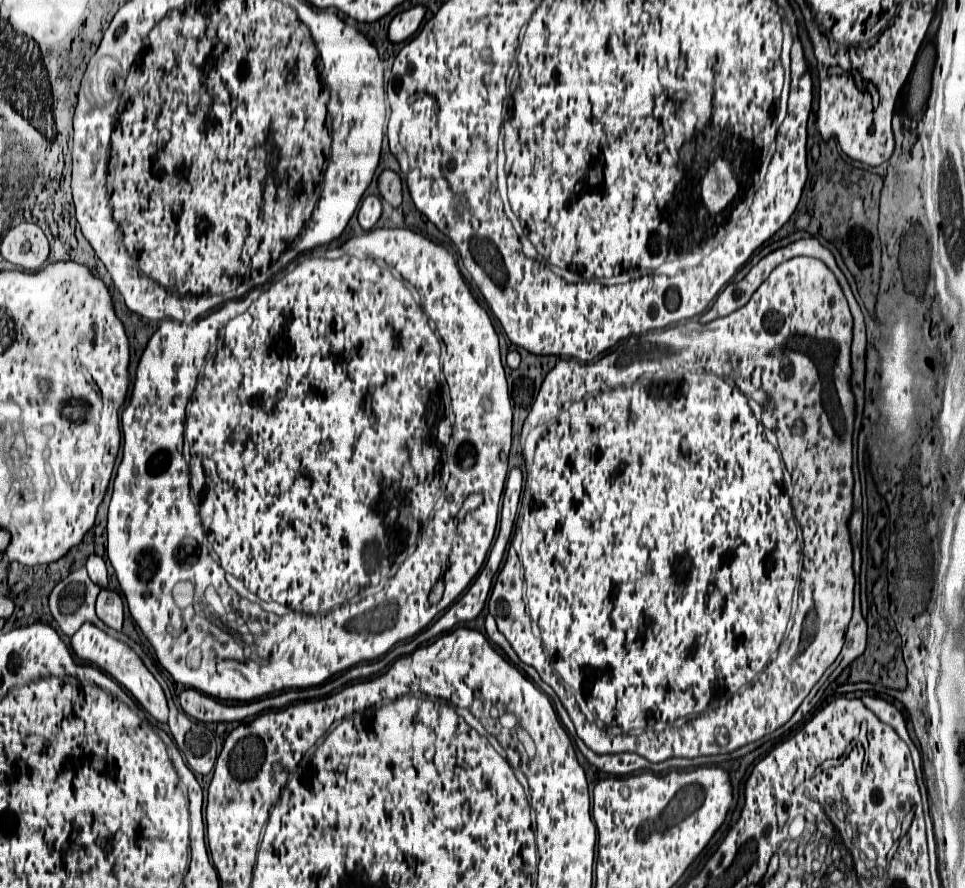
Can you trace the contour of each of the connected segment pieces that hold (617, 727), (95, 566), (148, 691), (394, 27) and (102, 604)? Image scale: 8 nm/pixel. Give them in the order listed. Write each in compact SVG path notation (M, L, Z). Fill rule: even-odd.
M790 258L790 260L786 260L786 262L784 262L784 264L780 264L780 266L776 266L776 268L774 268L774 272L772 272L772 274L770 274L770 276L768 276L768 278L766 278L766 280L764 280L764 282L762 282L762 284L760 284L760 288L758 288L758 290L756 290L756 292L754 292L754 296L752 296L752 298L750 298L750 302L748 302L748 304L746 304L746 306L744 306L744 308L740 308L740 310L736 310L736 312L732 312L732 314L728 314L728 316L724 316L724 318L718 318L718 320L712 320L712 322L710 322L710 324L701 324L701 323L700 323L700 322L698 322L698 320L680 320L680 322L676 322L676 324L668 324L668 326L666 326L666 328L656 328L656 329L662 329L662 332L652 332L652 331L653 331L653 330L649 330L649 331L648 331L648 334L640 334L640 336L630 336L630 338L628 338L628 340L624 340L624 342L620 342L620 344L618 344L618 346L615 346L615 345L616 345L616 344L614 344L614 346L612 346L612 350L610 350L610 352L608 352L608 354L606 354L606 356L602 356L602 358L600 358L600 360L596 360L596 359L597 359L597 358L598 358L598 357L599 357L599 356L596 356L596 358L594 358L594 360L590 360L590 363L592 363L592 364L589 364L589 363L587 363L587 364L582 364L582 363L580 363L580 362L576 362L576 360L569 360L569 359L568 359L568 357L567 357L567 358L566 358L566 359L563 359L563 360L560 360L560 362L558 362L558 364L556 364L556 366L554 366L554 368L552 368L552 370L550 370L550 372L548 372L548 374L546 374L546 378L544 378L544 382L542 382L542 386L540 386L540 390L539 390L539 392L538 392L538 395L537 395L537 396L536 396L536 398L535 398L535 400L534 400L534 402L533 402L533 404L532 404L532 405L531 405L531 408L530 408L530 414L528 414L528 418L526 418L526 420L525 420L525 422L524 422L524 424L523 424L523 427L522 427L522 431L521 431L521 436L520 436L520 441L521 441L521 443L522 443L522 445L523 445L523 444L524 444L524 442L525 442L525 439L526 439L526 437L527 437L527 436L528 436L528 434L530 434L530 431L531 431L531 430L536 430L536 428L540 428L540 438L538 438L538 440L536 440L536 452L534 452L534 460L532 460L532 466L530 466L530 468L528 468L528 474L526 474L526 496L524 496L524 502L522 502L522 508L520 508L520 512L518 512L518 521L517 521L517 525L516 525L516 528L515 528L515 531L514 531L514 534L513 534L513 537L512 537L512 539L511 539L511 542L510 542L510 547L509 547L509 550L508 550L508 554L507 554L507 558L506 558L506 561L505 561L505 563L504 563L504 565L503 565L503 567L502 567L502 568L501 568L501 570L500 570L500 571L499 571L499 573L498 573L498 575L497 575L497 578L496 578L496 582L495 582L495 584L494 584L494 585L493 585L493 588L492 588L492 594L490 594L490 600L488 600L488 612L490 612L490 614L492 614L492 616L494 616L494 618L496 618L496 624L498 624L498 630L500 630L500 632L502 632L502 634L504 634L504 636L506 636L506 640L508 640L508 642L510 642L510 646L512 646L512 648L514 648L514 652L516 652L516 654L518 654L518 658L520 658L520 660L522 660L522 662L524 662L524 664L530 664L530 666L532 666L532 668L536 668L536 672L538 672L538 674L540 674L540 678L542 678L542 680L544 680L544 682L546 682L546 684L548 684L548 686L552 686L552 690L554 690L554 692L556 692L556 694L558 694L558 698L560 698L560 700L562 700L562 704L564 704L564 708L566 708L566 710L568 710L568 714L570 714L570 718L572 718L572 722L574 722L574 726L576 726L576 732L578 732L578 736L580 736L580 738L582 738L582 740L584 740L584 744L586 744L586 746L588 746L588 748L590 748L590 750L592 750L592 752L596 752L596 754L620 754L620 752L634 752L634 754L640 754L640 756L642 756L642 758L646 758L646 760L650 760L650 762L664 762L664 760L670 760L670 758L698 758L698 756L716 756L716 754L728 754L728 752L734 752L734 750L738 750L738 748L742 748L742 746L746 746L746 744L750 744L750 742L756 742L756 740L760 740L760 738L762 738L762 736L766 736L766 734L772 734L772 732L774 732L774 730L778 730L778 728L780 728L780 726L782 726L782 724L786 724L786 722L788 722L788 720L790 720L790 718L792 718L792 714L794 714L794 712L796 712L796 710L798 710L798 706L800 706L800 704L802 704L802 700L804 700L804 698L806 698L806 696L808 696L808 692L810 692L810 690L812 690L812 686L814 686L814 684L816 684L816 682L818 682L818 680L820 680L820 678L822 678L822 674L824 674L824 672L826 672L826 668L828 668L828 666L830 666L830 664L832 664L832 662L834 662L834 660L836 660L836 658L838 658L838 654L840 654L840 650L842 650L842 646L844 646L844 634L846 634L846 628L848 628L848 622L850 622L850 618L852 618L852 604L854 604L854 570L852 570L852 544L850 544L850 534L848 534L848 520L850 520L850 516L852 516L852 488L854 488L854 474L852 474L852 434L854 434L854 418L856 418L856 404L854 404L854 394L852 394L852 386L850 386L850 376L852 376L852 364L850 364L850 346L852 346L852 326L854 326L854 320L852 320L852 314L850 314L850 308L848 308L848 302L846 302L846 298L844 298L844 294L842 294L842 288L840 288L840 286L838 286L838 280L836 280L836 278L834 278L834 274L830 274L830 268L828 268L828 266L826 266L826 264L824 264L824 262L818 262L818 260L816 260L816 258ZM729 357L736 357L736 362L735 362L735 360L734 360L734 361L731 361L731 362L732 362L732 372L731 372L731 373L730 373L730 374L729 374L729 375L724 375L724 374L723 374L723 372L722 372L722 371L724 371L724 370L723 370L723 366L724 366L724 365L726 365L726 363L727 363L727 362L729 362ZM804 366L822 366L822 382L804 382ZM754 368L760 368L760 370L762 370L762 378L764 378L764 380L762 380L762 388L754 388L754 385L753 385L753 383L752 383L752 382L750 382L750 380L752 380L752 372L754 372ZM814 384L822 384L822 406L800 406L800 402L796 402L796 400L804 400L804 394L806 394L806 392L804 392L804 390L808 390L808 392L810 392L810 388L814 388ZM753 398L756 398L756 400L760 400L760 402L762 402L762 404L764 404L764 402L766 402L766 398L768 398L768 404L770 404L770 408L768 408L768 406L766 406L766 404L764 404L764 410L762 410L762 422L764 422L764 426L766 426L766 428L765 428L765 427L764 427L764 426L763 426L763 424L762 424L762 422L761 422L761 416L760 416L760 417L756 417L756 405L757 405L757 404L758 404L758 403L759 403L759 402L757 402L757 401L756 401L756 400L754 400L754 399L753 399ZM796 420L800 420L800 422L802 422L802 424L804 424L804 432L802 432L802 434L800 434L800 436L794 436L794 434L792 434L792 426L794 426L794 422L796 422Z
M90 556L86 562L86 570L90 574L90 580L98 584L100 588L108 588L108 576L106 576L106 564L100 556Z
M88 622L70 638L70 644L72 644L74 654L80 660L84 660L84 662L100 668L102 672L106 672L108 676L112 676L118 684L122 684L128 692L132 692L132 696L140 702L140 706L152 718L156 718L162 724L168 722L168 704L166 704L164 690L162 690L162 686L158 684L158 680L150 674L150 670L144 666L144 662L138 658L138 654L132 648L128 648L124 642L108 636L106 632L102 632L100 628L96 628L94 624L88 624Z
M416 6L416 8L396 14L388 26L388 40L392 44L398 44L398 42L410 38L418 30L418 26L424 18L424 12L426 12L424 6Z
M102 590L96 600L96 614L108 628L120 630L124 620L124 604L120 594L112 590Z

